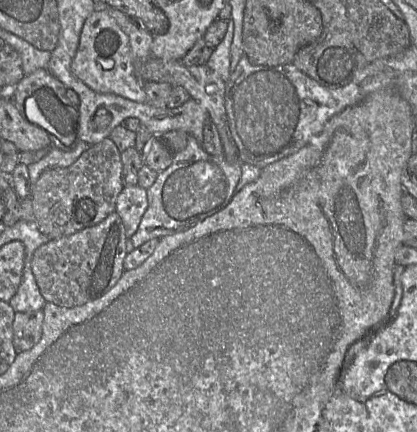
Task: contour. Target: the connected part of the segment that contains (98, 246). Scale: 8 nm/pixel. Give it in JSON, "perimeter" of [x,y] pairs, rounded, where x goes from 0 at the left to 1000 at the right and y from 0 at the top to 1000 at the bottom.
{"perimeter":[[[273,488],[225,523],[101,565],[82,581],[74,623],[110,699],[170,713],[259,676],[300,627],[297,600],[317,576],[293,507]]]}

